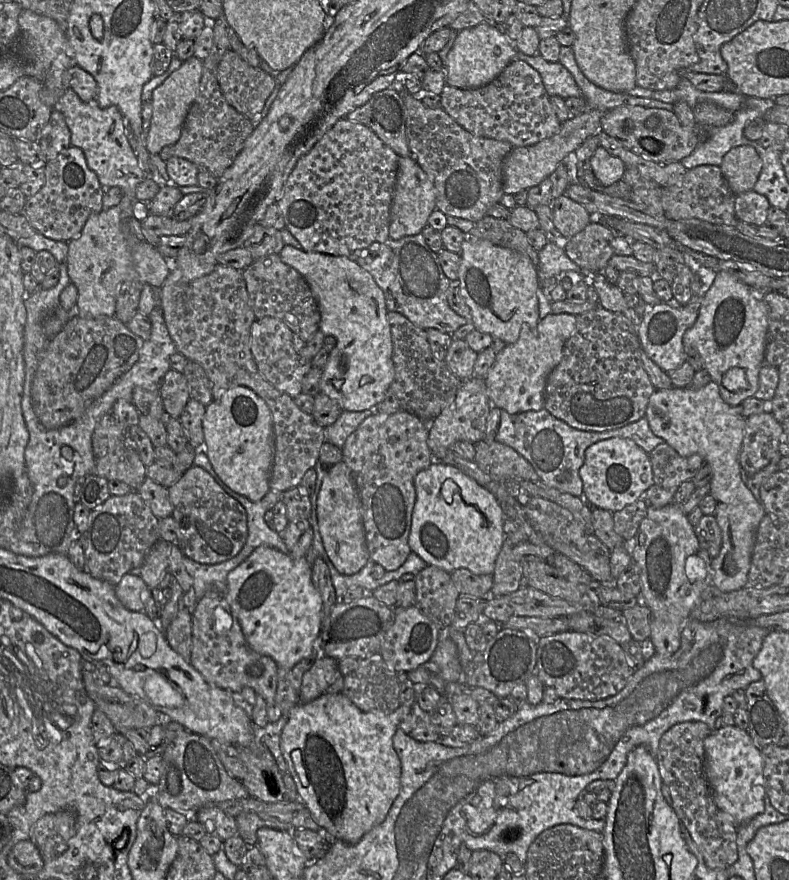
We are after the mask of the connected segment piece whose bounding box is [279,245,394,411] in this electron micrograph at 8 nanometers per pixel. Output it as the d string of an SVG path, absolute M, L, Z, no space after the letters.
M285 245L279 257L307 282L319 308L319 330L324 336L332 336L336 340L322 369L320 391L337 402L342 410L363 411L375 407L383 400L394 379L393 344L382 290L369 272L344 256L331 256Z

